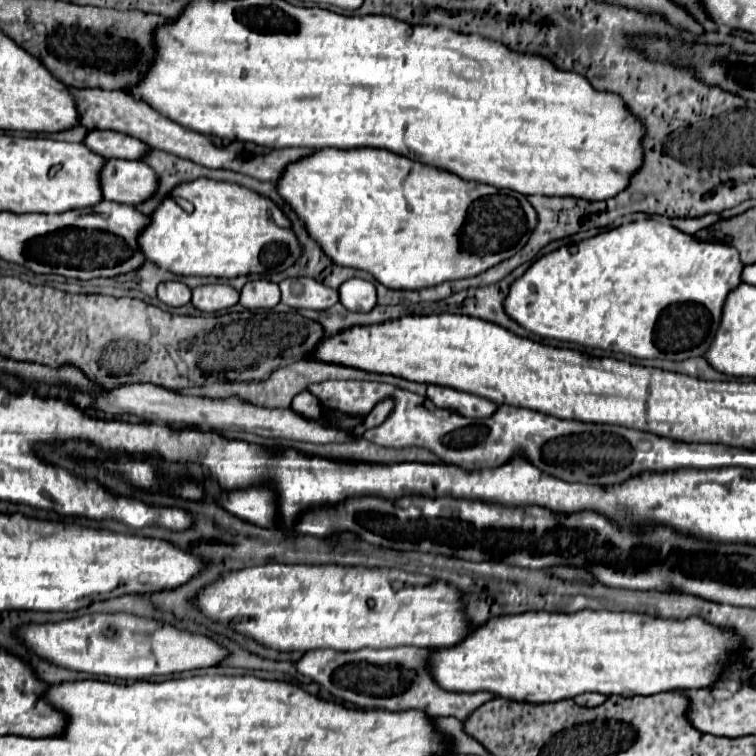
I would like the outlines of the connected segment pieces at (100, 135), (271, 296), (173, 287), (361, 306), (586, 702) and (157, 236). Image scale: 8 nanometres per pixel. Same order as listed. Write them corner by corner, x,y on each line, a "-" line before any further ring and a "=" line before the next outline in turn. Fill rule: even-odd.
93,129
85,135
83,143
99,153
101,157
119,157
119,159
141,159
141,151
145,151
145,143
139,139
119,133
119,131
109,131
109,129
=
259,279
259,281
249,281
241,289
241,299
239,303
247,309
259,309
259,307
275,307
279,303
279,285
=
165,281
157,287
157,299
169,307
181,307
191,301
191,289
181,281
=
349,279
339,287
339,299
349,311
371,311
375,307
377,295
373,283
365,279
=
583,693
583,695
575,697
575,701
577,701
579,705
583,705
583,707
597,707
597,705
603,705
605,699
607,699
607,697
601,695
601,693
=
195,179
193,183
177,185
171,191
171,195
165,197
159,203
159,207
151,213
149,225
137,237
137,245
149,263
175,275
225,277
225,279
247,273
279,273
289,269
297,261
297,255
301,255
301,247
291,231
289,219
281,213
281,209
275,203
245,187
213,179
-
181,199
193,203
191,213
187,213
179,205

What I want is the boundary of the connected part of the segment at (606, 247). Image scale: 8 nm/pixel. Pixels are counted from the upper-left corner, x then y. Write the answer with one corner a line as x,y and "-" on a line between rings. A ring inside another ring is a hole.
647,217
599,233
577,243
577,247
559,247
543,255
513,283
509,299
505,299
505,311
527,331
545,339
571,341
639,359
683,361
703,357
709,351
721,323
725,299
741,285
743,267
735,247
699,241
693,235

